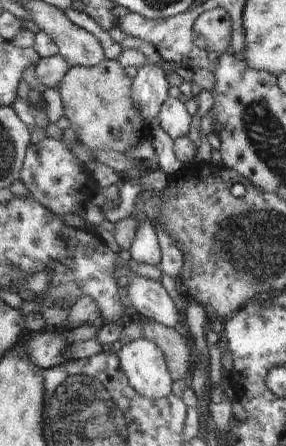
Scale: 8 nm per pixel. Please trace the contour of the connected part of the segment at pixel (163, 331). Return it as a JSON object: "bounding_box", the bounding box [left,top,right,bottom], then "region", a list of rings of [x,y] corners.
{"bounding_box":[141,322,191,381],"region":[[[158,322],[141,326],[143,338],[152,341],[162,350],[172,381],[186,380],[191,356],[187,341],[174,328]]]}

